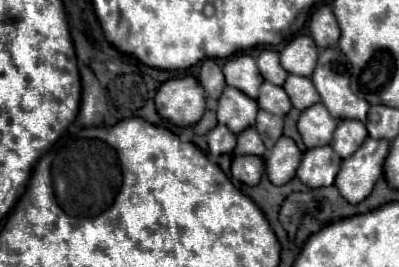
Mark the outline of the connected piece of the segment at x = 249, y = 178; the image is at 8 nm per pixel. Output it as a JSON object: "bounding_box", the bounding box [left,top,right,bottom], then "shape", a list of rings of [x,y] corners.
{"bounding_box":[232,155,264,185],"shape":[[[242,155],[242,157],[234,157],[234,161],[232,161],[232,177],[240,183],[258,185],[262,173],[264,173],[262,157]]]}

